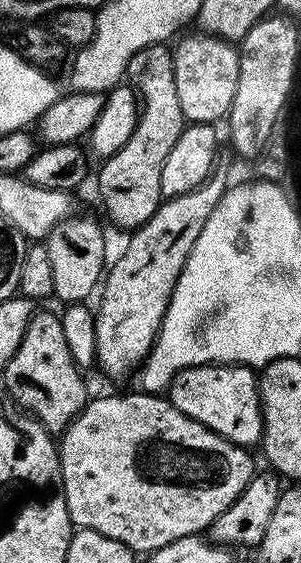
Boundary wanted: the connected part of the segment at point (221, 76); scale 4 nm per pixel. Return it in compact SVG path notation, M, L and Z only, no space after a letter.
M209 34L187 36L179 45L174 45L175 81L177 98L181 101L184 121L193 124L215 124L226 117L237 94L239 54L234 43Z

